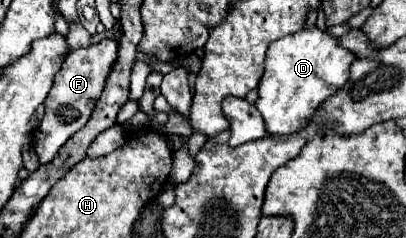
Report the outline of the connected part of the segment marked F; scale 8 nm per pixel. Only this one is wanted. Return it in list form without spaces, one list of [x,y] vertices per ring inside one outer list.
[[[103,39],[99,45],[89,45],[85,49],[71,51],[65,57],[63,69],[57,71],[53,87],[45,99],[45,115],[41,119],[41,125],[33,133],[33,147],[39,157],[39,163],[49,163],[57,155],[61,145],[65,145],[65,141],[87,123],[97,99],[101,97],[105,79],[115,57],[117,43],[113,39]]]

